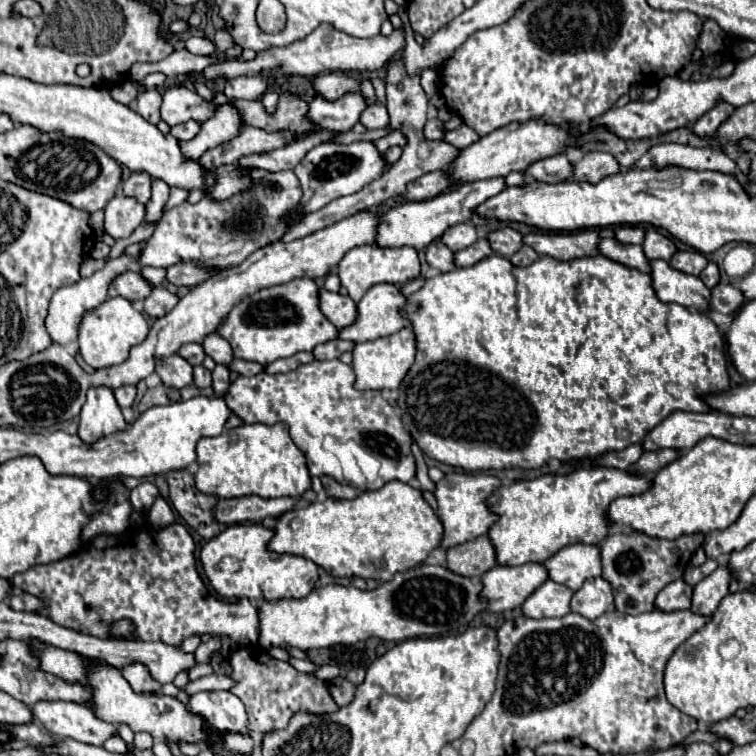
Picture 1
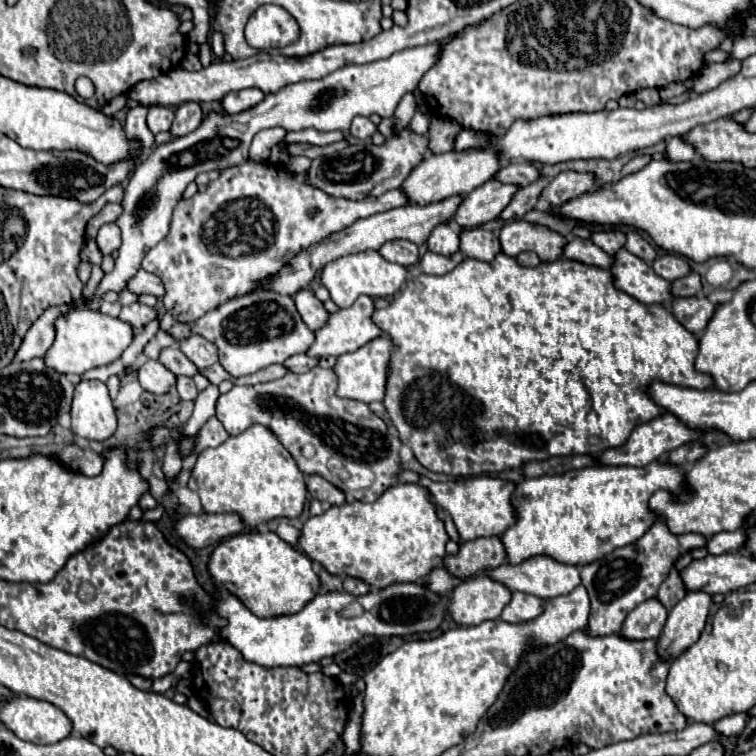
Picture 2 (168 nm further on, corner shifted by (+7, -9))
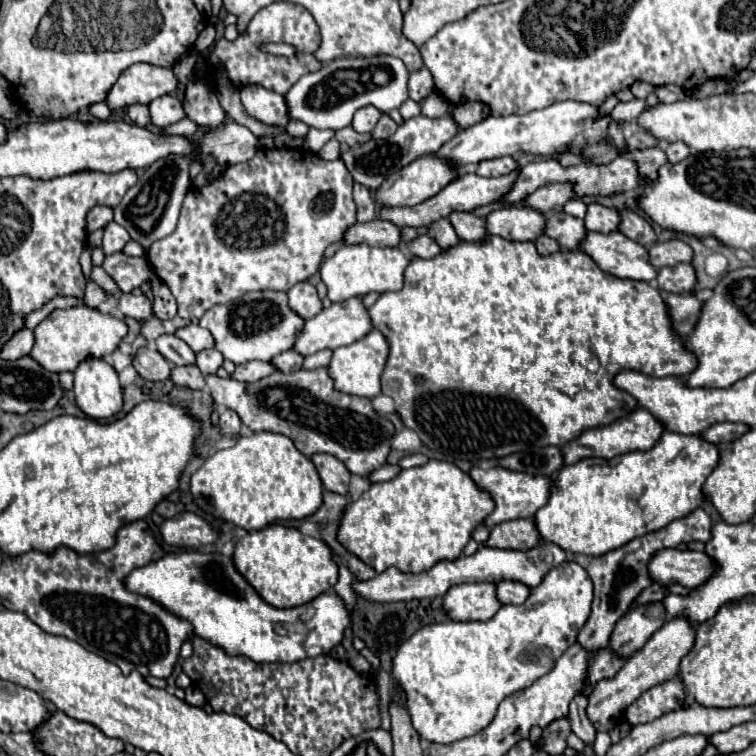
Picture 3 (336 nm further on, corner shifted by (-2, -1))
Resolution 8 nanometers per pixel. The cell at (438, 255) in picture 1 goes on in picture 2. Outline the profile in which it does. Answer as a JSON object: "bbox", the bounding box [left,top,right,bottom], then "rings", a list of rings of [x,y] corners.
{"bbox":[380,240,420,266],"rings":[[[390,240],[380,248],[380,254],[388,262],[396,262],[402,266],[414,266],[420,260],[418,244],[412,244],[410,240]]]}

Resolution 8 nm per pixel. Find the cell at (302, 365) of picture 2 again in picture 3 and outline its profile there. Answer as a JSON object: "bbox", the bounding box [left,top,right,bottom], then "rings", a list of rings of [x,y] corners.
{"bbox":[271,350,303,372],"rings":[[[289,350],[289,352],[281,352],[277,354],[271,364],[279,370],[279,372],[295,372],[301,368],[301,362],[303,362],[303,356],[297,354],[295,350]]]}

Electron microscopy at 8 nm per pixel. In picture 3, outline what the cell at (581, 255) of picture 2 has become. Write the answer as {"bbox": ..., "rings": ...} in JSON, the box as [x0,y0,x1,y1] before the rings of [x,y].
{"bbox":[545,210,585,248],"rings":[[[553,210],[545,216],[545,234],[557,240],[563,248],[577,248],[585,236],[585,224],[579,218],[565,214],[563,210]]]}

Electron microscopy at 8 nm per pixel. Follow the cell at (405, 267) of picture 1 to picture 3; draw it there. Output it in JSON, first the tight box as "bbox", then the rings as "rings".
{"bbox":[321,244,409,302],"rings":[[[367,244],[343,246],[331,258],[321,264],[321,280],[327,286],[327,298],[331,302],[343,302],[353,296],[365,296],[369,292],[389,292],[403,288],[403,272],[409,260],[399,248],[371,248]]]}

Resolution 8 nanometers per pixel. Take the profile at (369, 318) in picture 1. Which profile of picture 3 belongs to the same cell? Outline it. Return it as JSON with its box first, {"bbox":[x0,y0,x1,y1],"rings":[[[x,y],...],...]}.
{"bbox":[293,296,373,356],"rings":[[[355,296],[355,298],[345,300],[345,302],[331,304],[329,308],[325,308],[323,312],[319,312],[317,316],[305,320],[305,326],[303,326],[301,334],[297,336],[293,350],[299,352],[301,356],[315,354],[315,352],[319,352],[319,350],[323,350],[323,348],[335,350],[335,348],[339,348],[339,346],[347,346],[347,344],[353,344],[353,342],[361,340],[371,328],[373,328],[373,324],[371,324],[371,320],[369,320],[367,308],[363,306],[361,298]]]}

